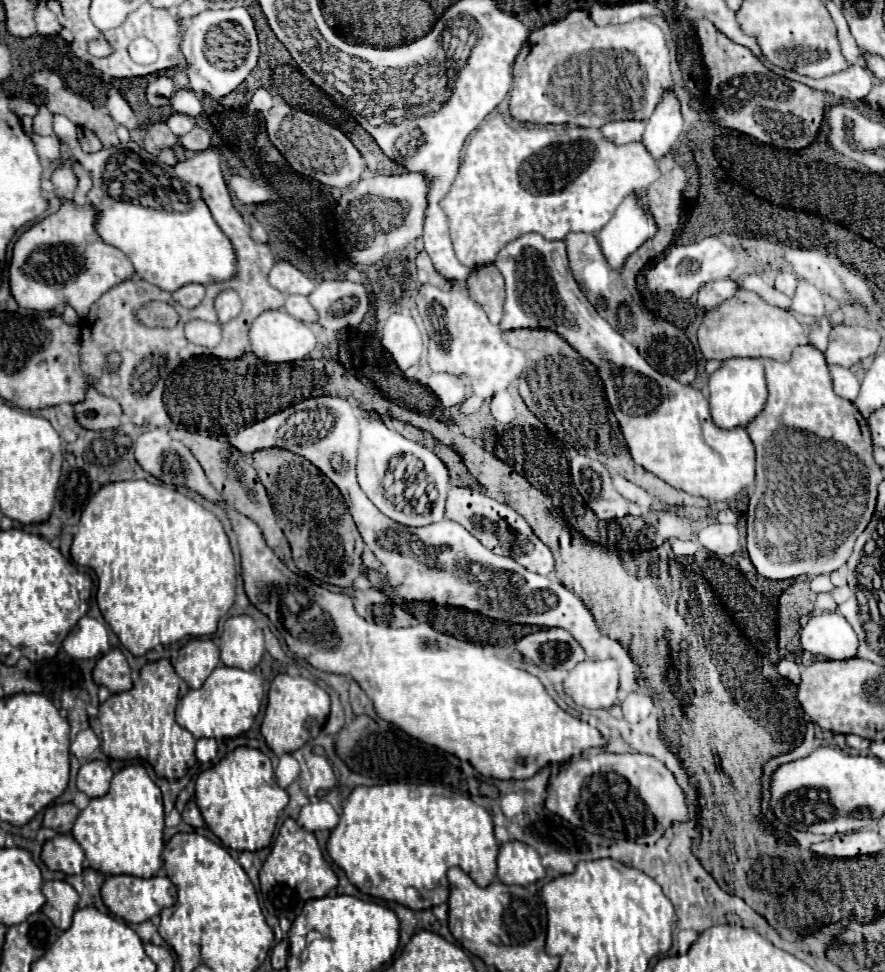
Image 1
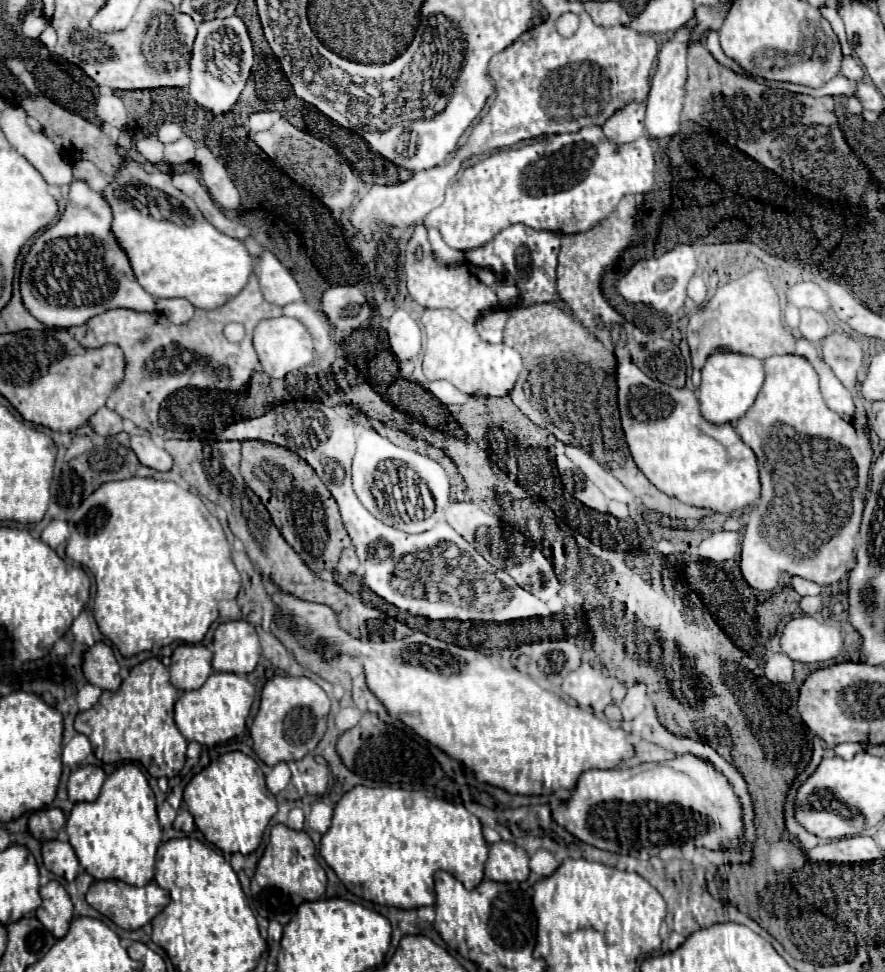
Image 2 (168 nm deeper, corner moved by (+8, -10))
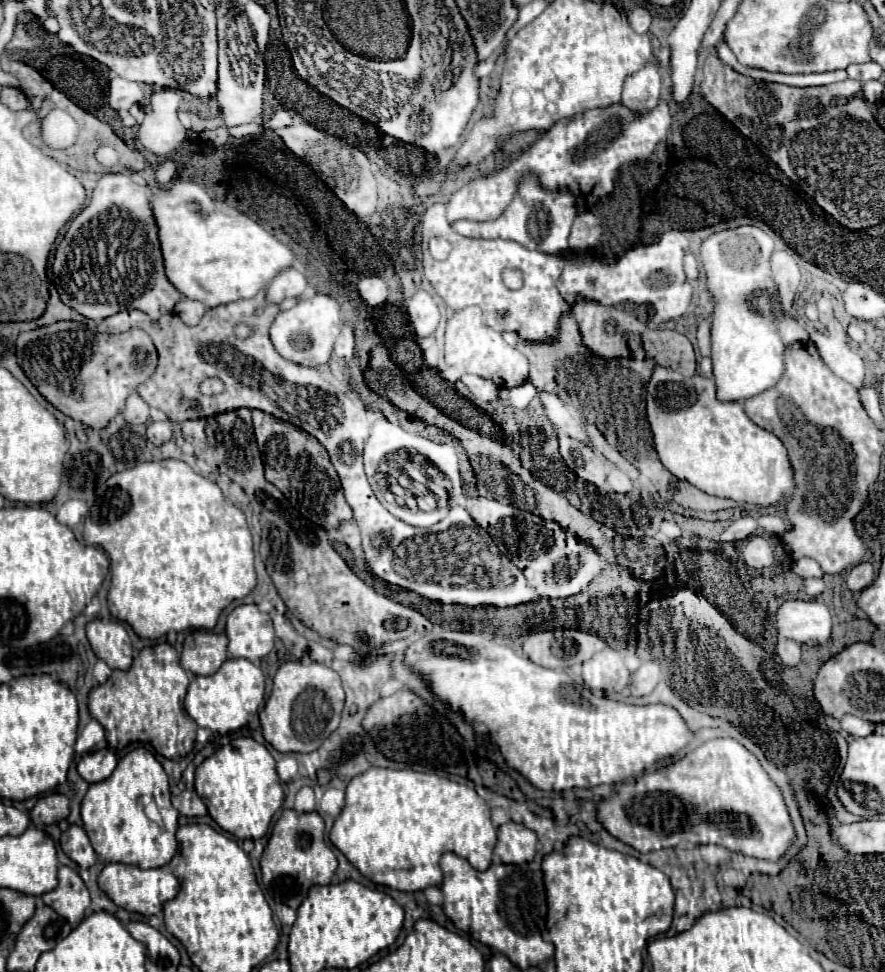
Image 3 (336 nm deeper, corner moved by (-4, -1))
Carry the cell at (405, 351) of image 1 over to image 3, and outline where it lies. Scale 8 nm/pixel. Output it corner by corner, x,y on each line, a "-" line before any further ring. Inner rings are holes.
418,291
412,299
408,299
406,311
414,325
416,337
430,337
436,331
440,321
440,311
432,295
428,295
426,291

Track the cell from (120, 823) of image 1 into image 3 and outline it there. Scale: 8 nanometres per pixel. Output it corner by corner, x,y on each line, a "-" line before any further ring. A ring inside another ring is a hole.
138,747
130,751
128,755
124,755
118,761
118,767
114,769
114,773
106,781
90,785
82,801
80,813
84,821
84,831
94,851
104,863
126,863
126,865
136,865
140,869
156,869
170,863
170,859
174,857
178,849
174,835
178,827
179,813
171,803
169,780
162,765
144,747

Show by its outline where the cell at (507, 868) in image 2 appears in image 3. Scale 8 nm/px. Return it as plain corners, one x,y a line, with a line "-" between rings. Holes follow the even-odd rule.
508,821
498,829
498,843
494,855
502,863
530,863
536,855
536,833
520,823

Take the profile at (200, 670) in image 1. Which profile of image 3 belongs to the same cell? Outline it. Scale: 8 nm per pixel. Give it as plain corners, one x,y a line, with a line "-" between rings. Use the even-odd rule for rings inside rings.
192,631
186,635
182,667
194,675
214,675
228,659
228,639
224,633

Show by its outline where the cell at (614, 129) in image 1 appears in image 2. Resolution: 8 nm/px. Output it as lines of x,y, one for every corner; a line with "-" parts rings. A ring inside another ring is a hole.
628,102
624,108
616,110
604,128
604,134
610,140
616,140
616,144
626,144
634,142
636,138
644,136
644,112
646,112
646,102

